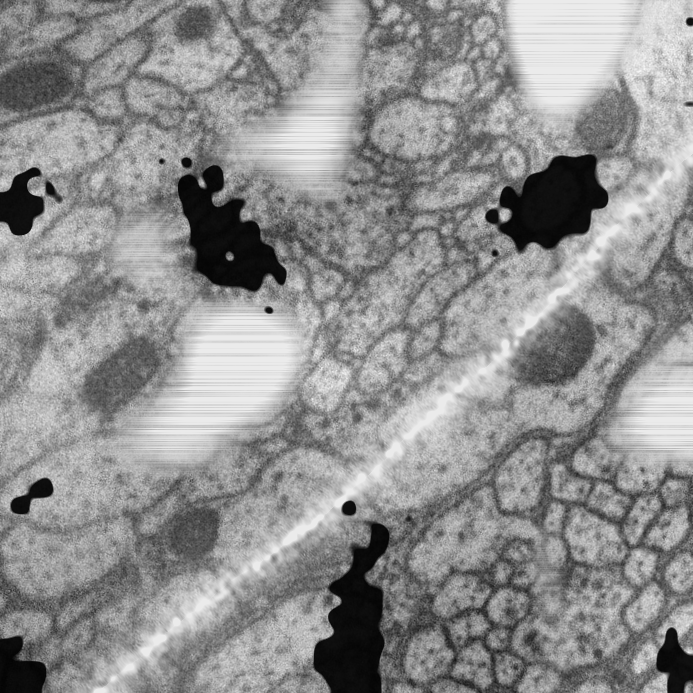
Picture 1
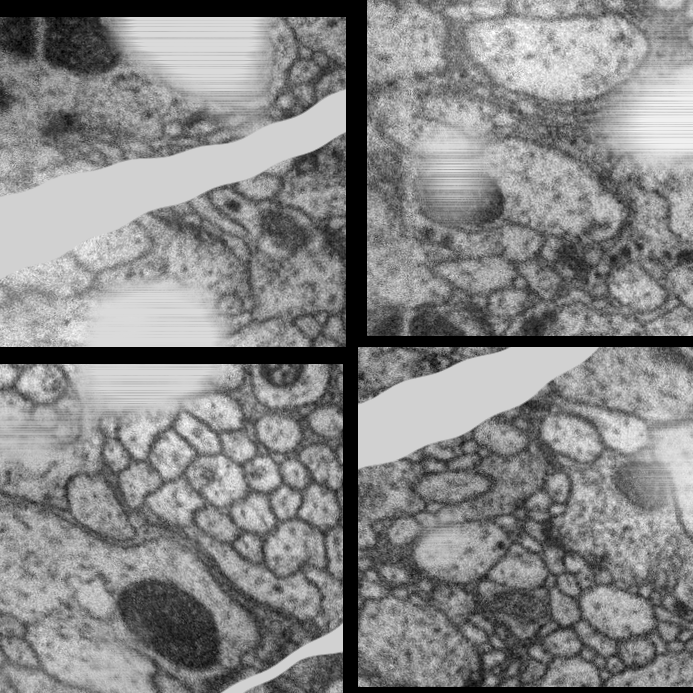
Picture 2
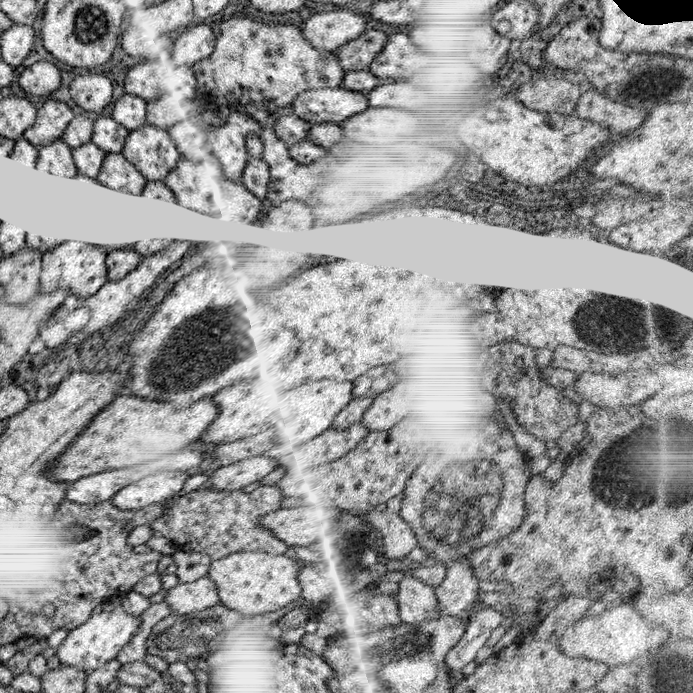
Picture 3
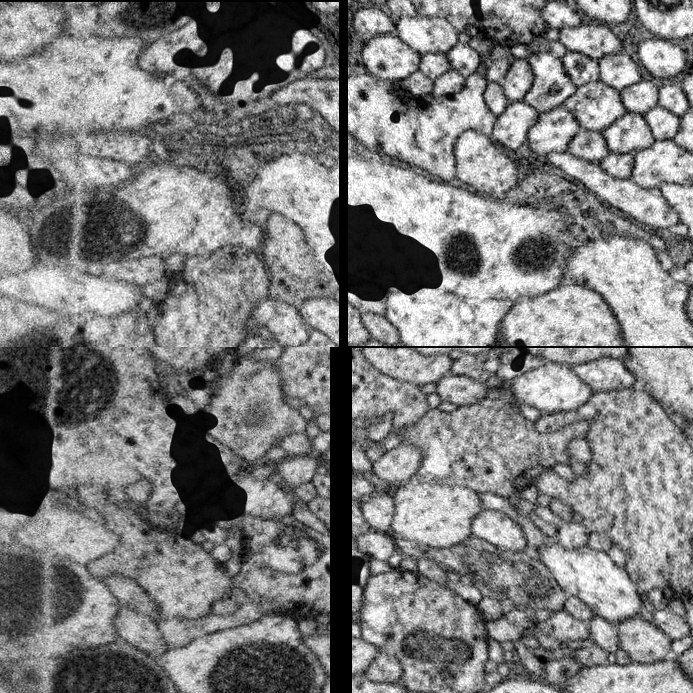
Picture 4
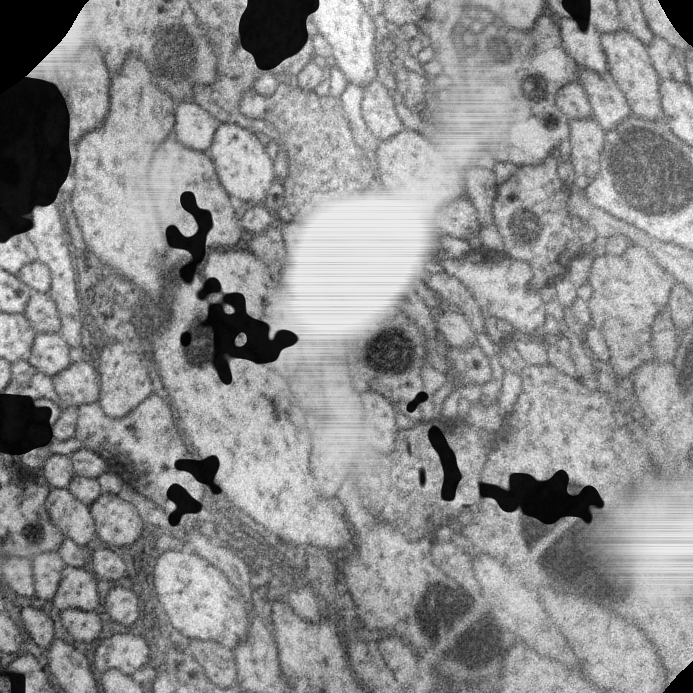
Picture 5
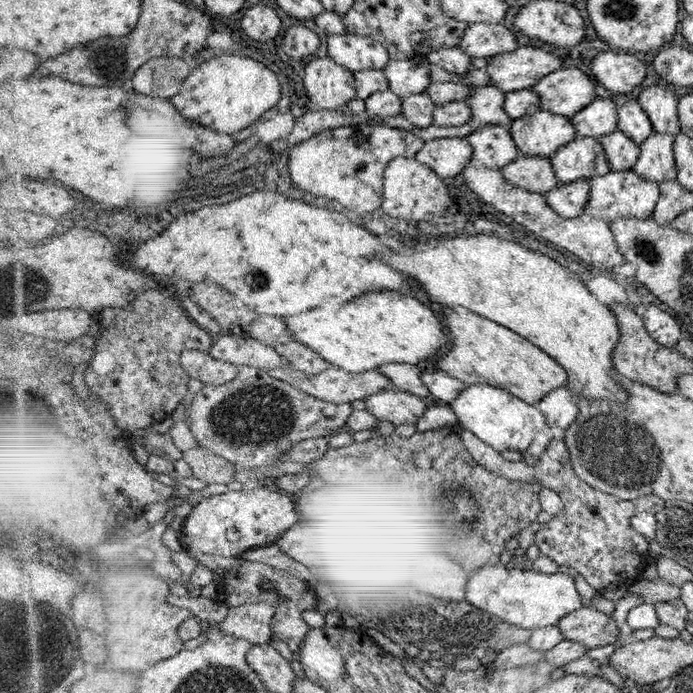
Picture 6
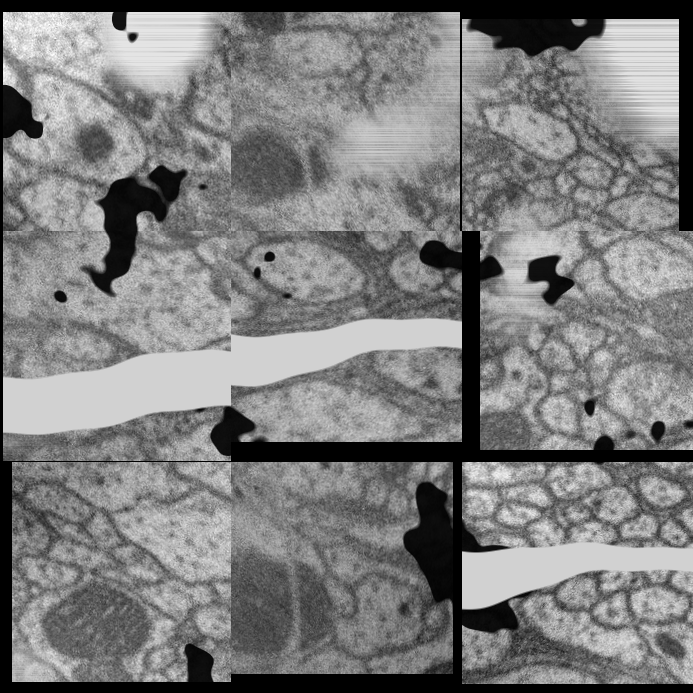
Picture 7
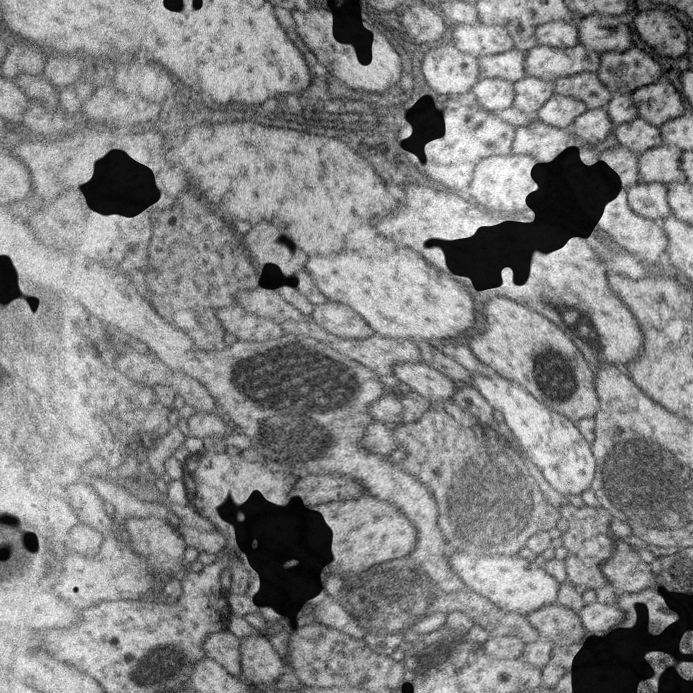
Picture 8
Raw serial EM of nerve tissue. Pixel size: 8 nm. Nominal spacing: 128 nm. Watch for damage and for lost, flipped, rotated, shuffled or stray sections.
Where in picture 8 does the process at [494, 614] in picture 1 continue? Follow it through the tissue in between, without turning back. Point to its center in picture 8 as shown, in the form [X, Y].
[481, 41]

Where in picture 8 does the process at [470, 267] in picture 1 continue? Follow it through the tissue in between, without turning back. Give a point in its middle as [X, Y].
[379, 354]

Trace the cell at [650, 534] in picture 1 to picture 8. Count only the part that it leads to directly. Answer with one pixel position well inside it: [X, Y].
[625, 72]

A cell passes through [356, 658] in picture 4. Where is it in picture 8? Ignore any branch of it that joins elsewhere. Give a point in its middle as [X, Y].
[227, 649]

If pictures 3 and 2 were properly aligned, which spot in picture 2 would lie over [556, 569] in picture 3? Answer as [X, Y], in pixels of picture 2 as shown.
[130, 119]

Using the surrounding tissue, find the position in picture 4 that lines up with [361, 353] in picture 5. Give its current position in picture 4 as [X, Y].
[322, 360]

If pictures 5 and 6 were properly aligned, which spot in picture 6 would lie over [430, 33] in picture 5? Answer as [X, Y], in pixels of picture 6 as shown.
[473, 676]

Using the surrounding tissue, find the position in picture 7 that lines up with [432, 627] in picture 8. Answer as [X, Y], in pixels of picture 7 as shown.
[478, 172]

